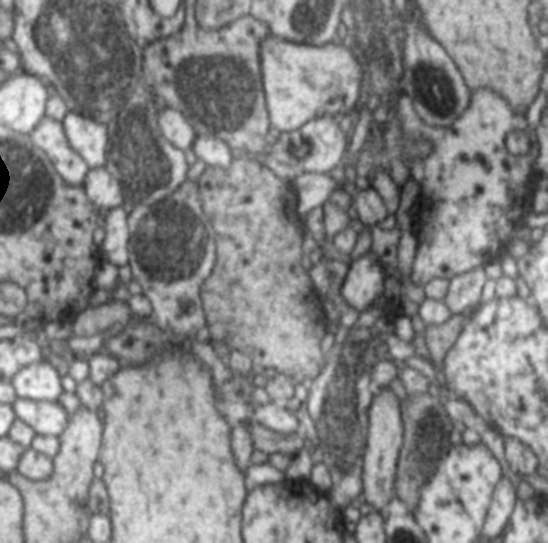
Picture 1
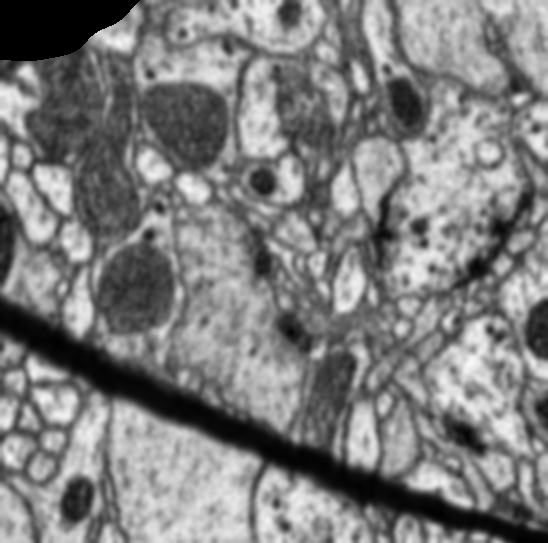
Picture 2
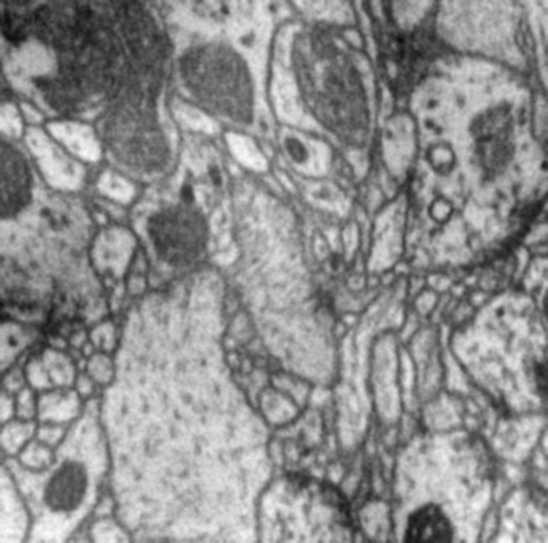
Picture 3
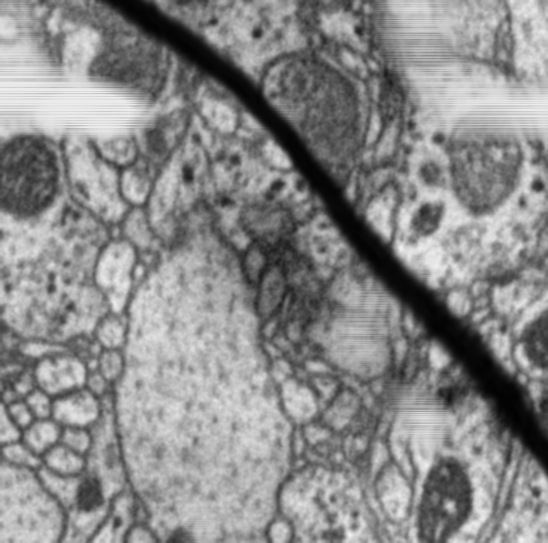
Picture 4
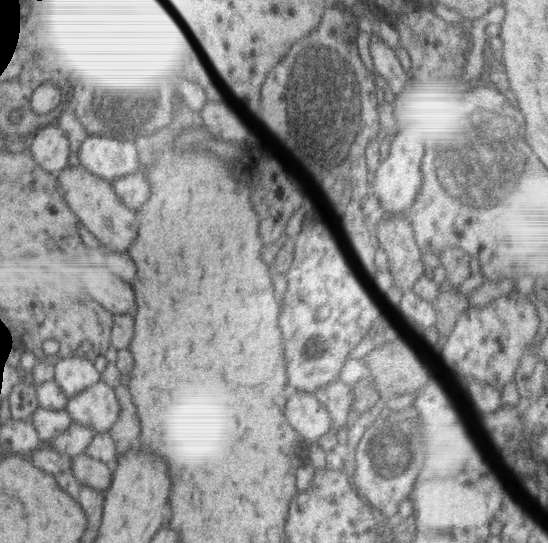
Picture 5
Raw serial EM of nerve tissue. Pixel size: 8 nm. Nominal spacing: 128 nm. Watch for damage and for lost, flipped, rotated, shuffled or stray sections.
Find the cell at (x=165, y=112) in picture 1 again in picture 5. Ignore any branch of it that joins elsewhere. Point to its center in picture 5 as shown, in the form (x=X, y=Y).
(x=223, y=120)

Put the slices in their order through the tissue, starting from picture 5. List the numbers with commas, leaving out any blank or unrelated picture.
5, 4, 3, 2, 1

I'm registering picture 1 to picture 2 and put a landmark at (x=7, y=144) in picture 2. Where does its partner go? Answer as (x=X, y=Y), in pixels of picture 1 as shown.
(x=42, y=102)

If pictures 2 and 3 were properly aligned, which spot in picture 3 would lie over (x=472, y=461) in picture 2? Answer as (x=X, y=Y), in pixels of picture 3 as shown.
(x=498, y=440)

